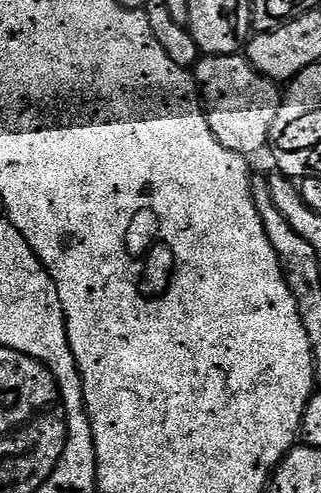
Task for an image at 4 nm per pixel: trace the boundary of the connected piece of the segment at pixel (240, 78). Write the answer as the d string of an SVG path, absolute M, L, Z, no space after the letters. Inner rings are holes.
M242 54L203 55L194 65L192 75L198 85L198 95L202 97L208 126L212 126L212 134L216 134L216 142L220 142L220 146L228 146L228 150L236 154L253 158L261 148L269 145L272 122L276 122L283 97L275 81L257 72Z

